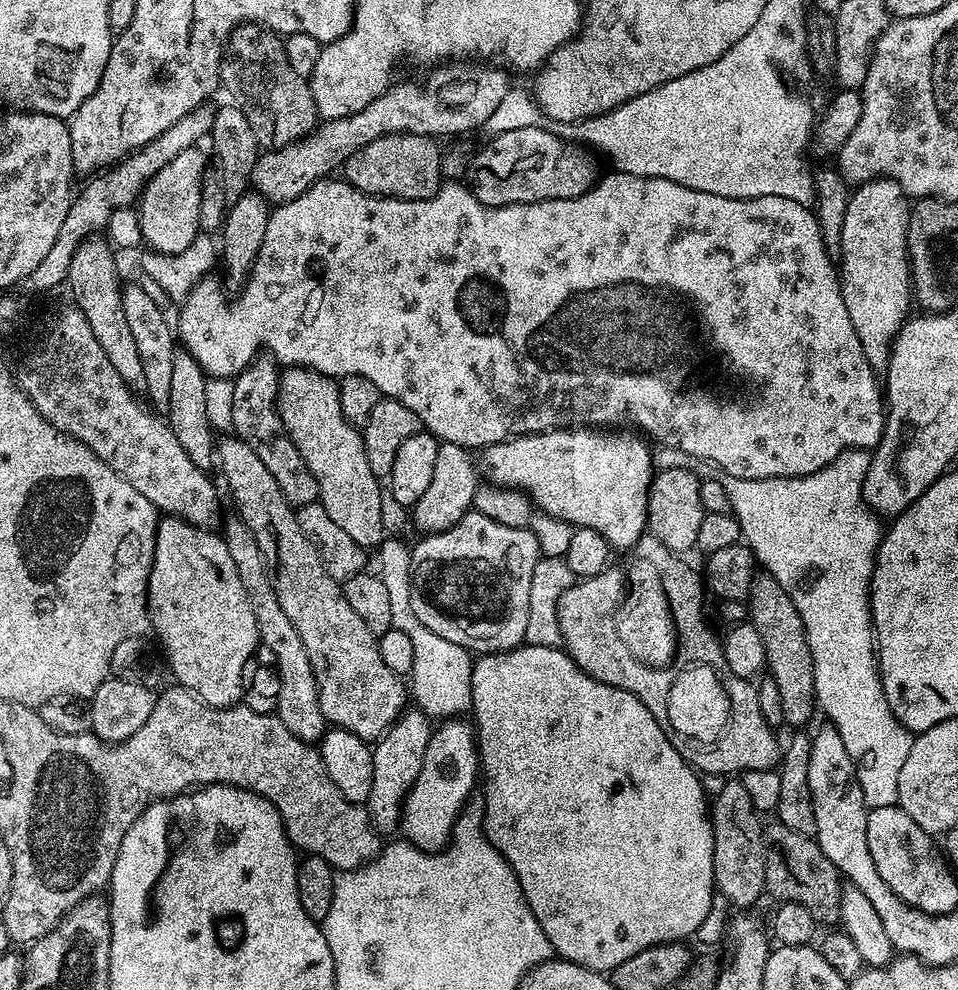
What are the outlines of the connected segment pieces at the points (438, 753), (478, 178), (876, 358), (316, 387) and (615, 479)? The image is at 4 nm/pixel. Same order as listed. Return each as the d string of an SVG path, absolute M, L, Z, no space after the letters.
M463 721L444 722L433 731L428 739L428 749L422 762L422 770L414 782L414 786L408 792L402 809L402 833L403 839L424 852L441 852L448 847L452 839L452 828L456 820L464 811L465 804L473 795L472 787L478 784L478 741L474 735L471 723L462 724Z
M540 127L497 132L476 157L469 159L466 184L478 202L487 208L501 208L507 204L565 200L578 198L595 186L597 157L587 147L564 141Z
M877 178L875 180L867 180L865 184L859 185L849 195L848 205L846 206L846 214L842 222L842 238L840 239L840 254L838 257L838 275L840 278L840 293L846 302L846 310L850 313L850 322L854 322L854 334L858 334L858 342L862 346L862 350L868 359L868 365L874 370L887 369L888 360L892 357L892 343L895 342L900 329L904 327L909 319L908 300L910 304L910 269L908 266L908 214L910 211L909 197L904 195L892 180Z
M288 366L280 372L280 388L276 392L276 411L280 413L280 421L284 423L284 431L292 442L298 454L306 462L314 482L318 484L318 503L362 546L372 550L385 539L384 524L380 519L384 516L384 500L380 497L381 481L370 470L370 462L366 462L366 450L361 429L349 424L342 412L340 401L340 386L333 377L324 376L303 366Z
M573 426L514 436L483 449L478 456L478 468L489 485L511 488L527 496L545 517L564 521L576 528L594 530L613 549L632 550L648 527L648 490L654 475L653 453L639 435L623 436L620 432L623 431Z

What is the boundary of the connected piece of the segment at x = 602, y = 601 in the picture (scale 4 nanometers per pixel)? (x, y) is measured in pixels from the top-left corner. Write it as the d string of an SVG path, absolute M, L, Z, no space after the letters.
M605 567L604 571L599 572L596 576L577 579L562 594L562 598L558 602L558 626L560 627L560 638L562 647L568 653L568 657L575 662L589 676L598 682L602 682L606 686L614 686L626 690L630 694L637 696L646 706L646 710L650 710L650 714L654 714L654 718L659 725L664 726L666 717L663 716L663 703L665 693L665 679L661 675L657 675L650 671L650 668L641 668L632 660L632 656L621 647L620 640L613 633L612 610L616 605L616 597L620 594L620 586L626 582L626 576L623 571Z

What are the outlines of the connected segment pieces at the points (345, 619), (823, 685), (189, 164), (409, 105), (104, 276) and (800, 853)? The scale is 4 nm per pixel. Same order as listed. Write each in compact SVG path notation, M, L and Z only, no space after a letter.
M235 434L225 435L224 441L217 443L214 448L214 460L220 464L220 472L224 475L224 480L228 483L228 492L232 495L232 500L236 503L235 515L249 528L254 534L254 538L258 542L258 550L262 550L262 558L268 565L269 573L272 576L272 585L278 594L278 602L282 602L282 610L286 610L286 618L290 618L290 622L294 622L294 630L298 630L298 638L302 638L302 646L306 646L306 658L310 658L310 666L316 670L316 685L320 691L320 705L322 706L322 714L325 721L329 725L344 728L350 734L354 734L365 742L375 742L400 719L405 711L406 705L409 703L410 696L406 691L406 684L401 677L394 674L394 670L390 670L390 666L386 666L386 662L382 662L382 654L380 653L380 641L374 634L370 634L370 629L366 626L366 622L362 622L362 618L358 618L358 614L352 607L350 602L346 602L344 590L341 581L336 580L322 566L322 558L318 558L318 550L314 550L314 546L310 546L310 542L306 538L306 534L302 534L302 526L298 526L298 518L294 511L293 505L282 494L282 490L278 490L278 482L274 482L270 470L266 470L266 465L262 462L262 458L258 458L258 454L254 454L254 450L250 450L250 446L246 442L242 442L240 437Z
M848 448L838 458L834 458L824 468L811 472L805 476L775 476L774 478L734 478L729 472L724 475L722 486L726 489L726 498L730 498L731 513L740 524L740 535L749 548L756 554L756 559L762 565L763 571L775 578L790 594L790 602L798 610L802 618L802 626L806 630L806 638L810 646L810 654L814 658L814 690L816 703L821 713L825 712L827 719L836 727L838 734L842 734L842 742L846 746L846 754L856 767L856 781L862 790L862 798L869 809L891 808L898 801L898 773L902 771L902 762L906 762L906 754L910 754L910 746L914 739L903 724L898 722L896 715L890 710L890 702L886 702L884 687L880 681L878 667L878 653L876 651L876 637L872 626L872 571L876 565L876 549L880 547L882 539L882 524L875 512L869 508L864 500L864 475L870 467L870 456L867 451L859 448Z
M199 147L182 150L178 158L166 162L162 170L144 188L138 201L138 215L142 229L142 240L149 249L157 253L178 253L186 250L200 232L198 206L196 205L196 180L202 182L206 167L204 156Z
M445 62L433 67L424 84L393 83L370 106L346 118L317 123L300 140L285 148L273 148L257 155L252 171L251 187L269 205L279 206L298 198L311 184L331 177L350 154L354 154L374 138L391 132L413 132L423 136L456 136L459 132L483 129L490 114L498 110L498 102L510 91L508 76L500 68L471 68L468 62Z
M107 239L83 240L70 262L66 288L72 291L71 303L79 308L86 322L90 322L90 330L94 338L98 338L98 346L102 346L106 358L110 358L110 366L118 370L118 378L122 378L133 393L140 394L146 386L146 374L142 371L142 358L138 358L134 334L130 334L130 326L126 323L126 310L122 310L122 279L116 273L116 260L111 251Z
M773 822L772 825L764 828L764 886L767 895L773 896L773 901L786 904L798 902L798 906L806 906L806 910L814 914L817 925L824 926L824 924L832 923L835 925L840 919L840 889L842 887L840 873L832 865L830 858L822 854L820 845L813 837L798 834L779 822Z

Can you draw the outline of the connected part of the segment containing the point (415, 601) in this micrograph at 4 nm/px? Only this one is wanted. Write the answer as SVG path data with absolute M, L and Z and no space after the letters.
M468 511L450 530L433 532L420 538L410 548L412 554L412 585L410 602L418 622L426 630L434 630L446 642L454 642L473 654L509 652L524 644L526 618L530 614L530 578L540 560L540 546L531 527L511 528L486 518L486 514Z

